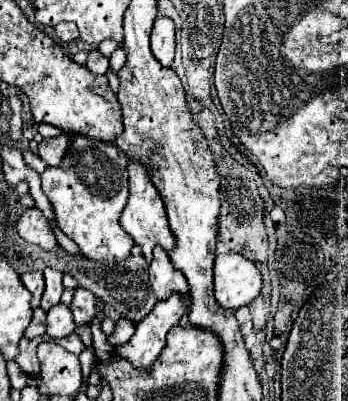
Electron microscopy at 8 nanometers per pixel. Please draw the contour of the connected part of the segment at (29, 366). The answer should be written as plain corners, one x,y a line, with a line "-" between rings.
38,336
38,338
32,338
32,340
30,338
20,340
20,354
18,354
16,362
24,372
40,374
40,362
36,358
36,346
44,340
48,340
48,336

